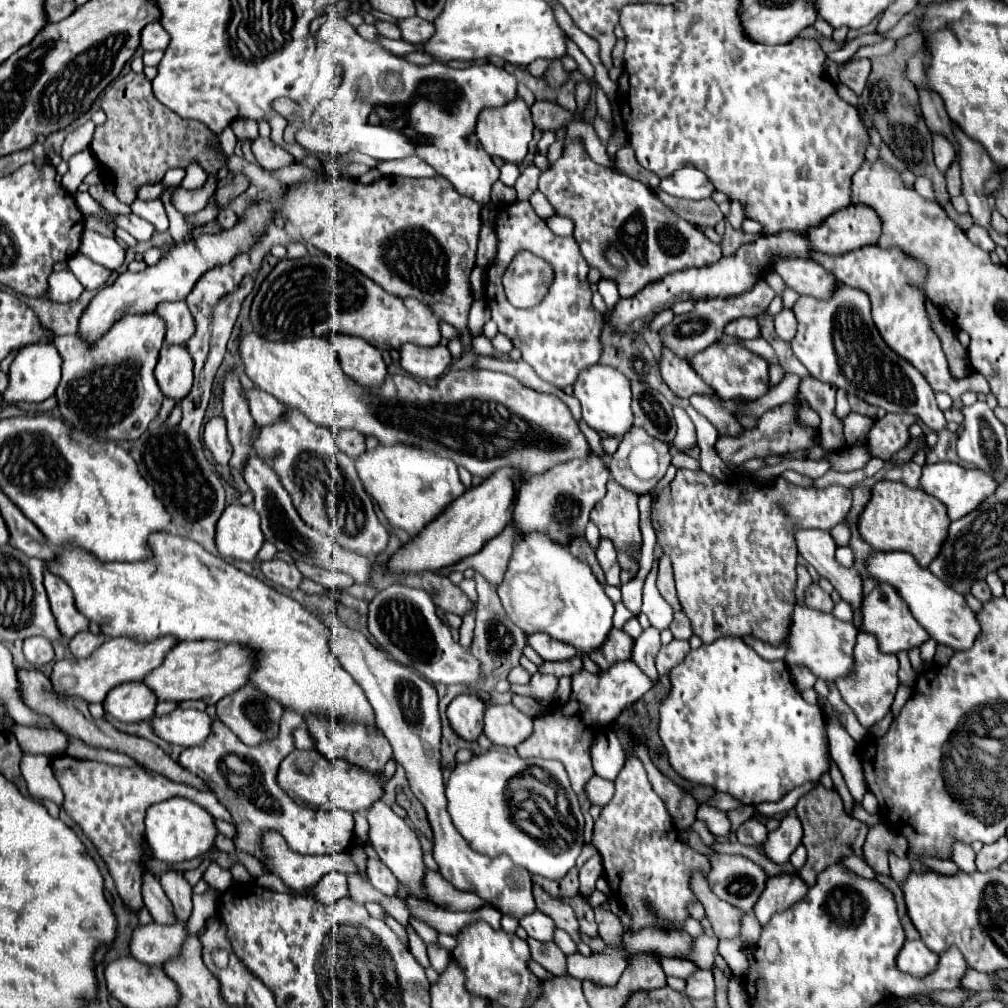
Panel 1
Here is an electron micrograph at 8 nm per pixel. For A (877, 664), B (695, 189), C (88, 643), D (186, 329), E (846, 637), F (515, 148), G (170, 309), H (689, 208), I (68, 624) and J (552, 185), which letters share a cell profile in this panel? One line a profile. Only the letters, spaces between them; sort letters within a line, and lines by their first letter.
A
B
C
D G
E
F
H
I
J

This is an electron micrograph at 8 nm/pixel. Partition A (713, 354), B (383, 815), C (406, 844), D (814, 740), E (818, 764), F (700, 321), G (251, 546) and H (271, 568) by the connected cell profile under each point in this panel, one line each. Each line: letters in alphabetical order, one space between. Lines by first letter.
A
B C
D E
F
G
H

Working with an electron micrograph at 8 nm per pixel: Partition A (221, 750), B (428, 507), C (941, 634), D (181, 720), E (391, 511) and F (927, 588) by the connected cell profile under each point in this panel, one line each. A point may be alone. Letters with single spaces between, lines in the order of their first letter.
A
B E
C F
D

